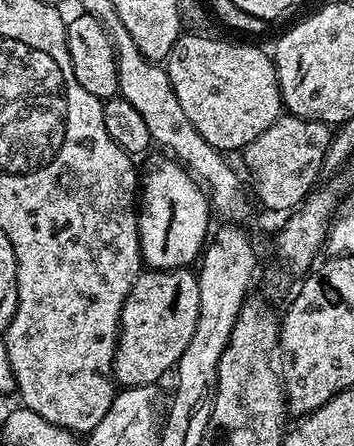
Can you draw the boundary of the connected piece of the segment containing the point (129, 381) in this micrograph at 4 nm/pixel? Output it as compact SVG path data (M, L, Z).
M143 269L132 284L128 296L124 300L124 308L118 321L118 343L114 349L114 368L112 377L119 387L152 386L161 383L166 373L173 371L178 365L180 356L184 356L184 348L192 340L192 332L196 332L196 320L200 316L200 284L198 275L193 269L151 270Z

